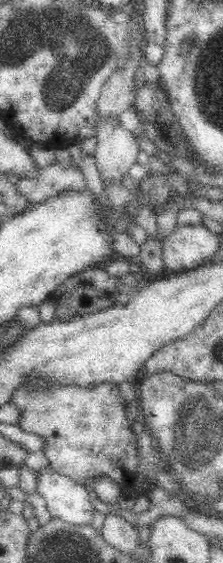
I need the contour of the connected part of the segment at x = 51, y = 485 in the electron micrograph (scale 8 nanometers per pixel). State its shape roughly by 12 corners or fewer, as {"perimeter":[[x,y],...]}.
{"perimeter":[[43,466],[37,493],[51,518],[91,525],[93,502],[81,484]]}

